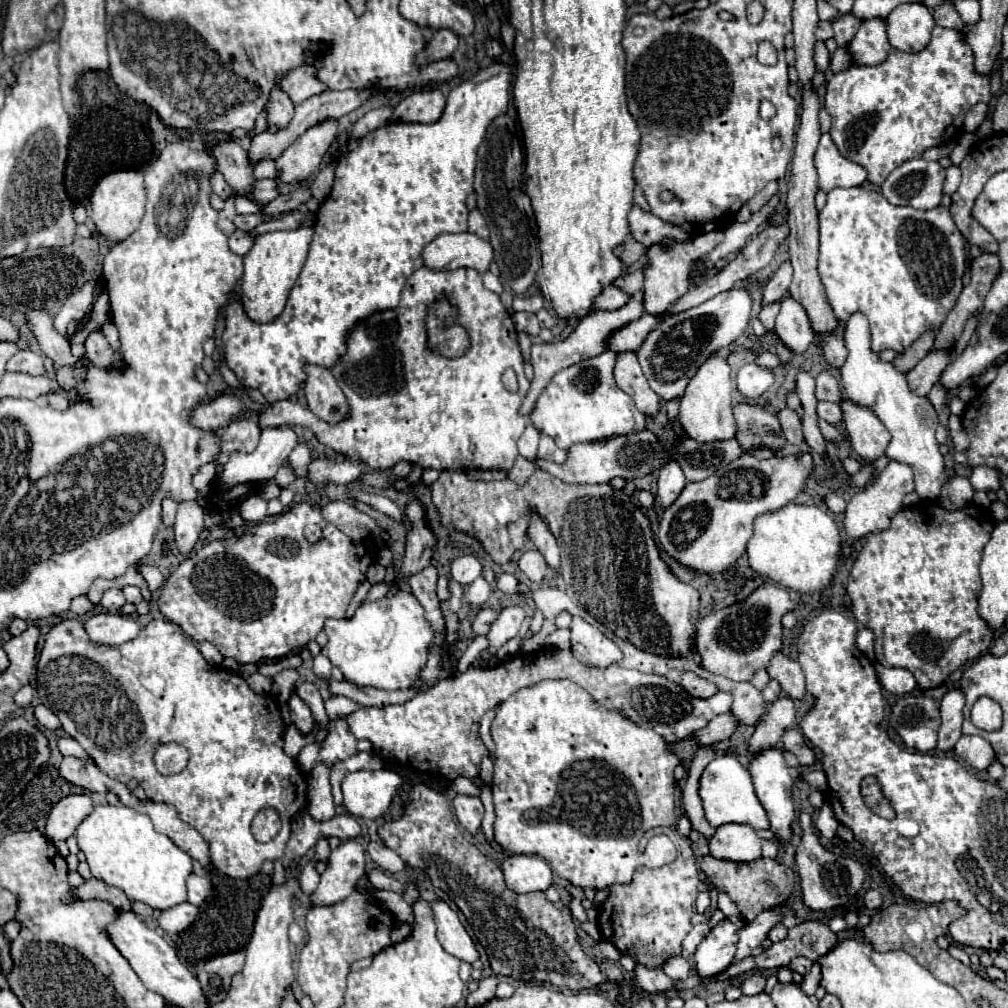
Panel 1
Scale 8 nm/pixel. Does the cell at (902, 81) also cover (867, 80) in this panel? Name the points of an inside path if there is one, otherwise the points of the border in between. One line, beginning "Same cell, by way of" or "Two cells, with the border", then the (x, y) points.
Same cell, by way of (877, 85)

